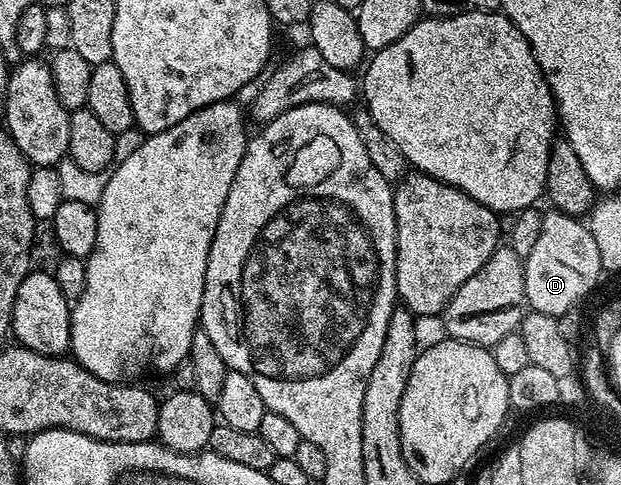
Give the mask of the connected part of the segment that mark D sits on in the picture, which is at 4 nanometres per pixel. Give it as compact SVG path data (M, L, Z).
M556 210L546 211L541 218L541 229L539 230L539 238L535 238L535 246L531 246L531 254L527 254L523 258L525 266L525 302L532 311L539 314L551 314L552 316L561 318L564 317L564 312L569 312L597 283L600 282L601 276L603 277L603 269L601 267L601 259L599 258L599 246L595 246L595 238L591 234L588 223L582 222L576 216L568 216L566 212L558 212Z

